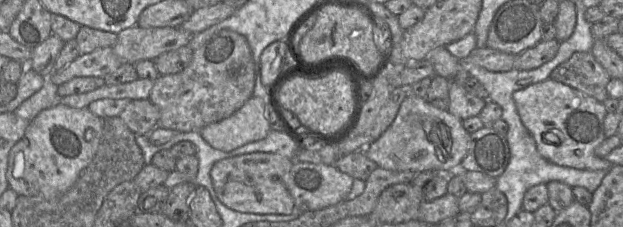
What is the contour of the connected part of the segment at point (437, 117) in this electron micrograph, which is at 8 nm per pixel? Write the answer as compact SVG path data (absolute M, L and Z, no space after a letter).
M410 95L401 103L391 125L363 151L382 169L415 173L433 171L450 175L458 171L470 148L470 133L465 130L462 121L449 110L437 108L426 99Z

